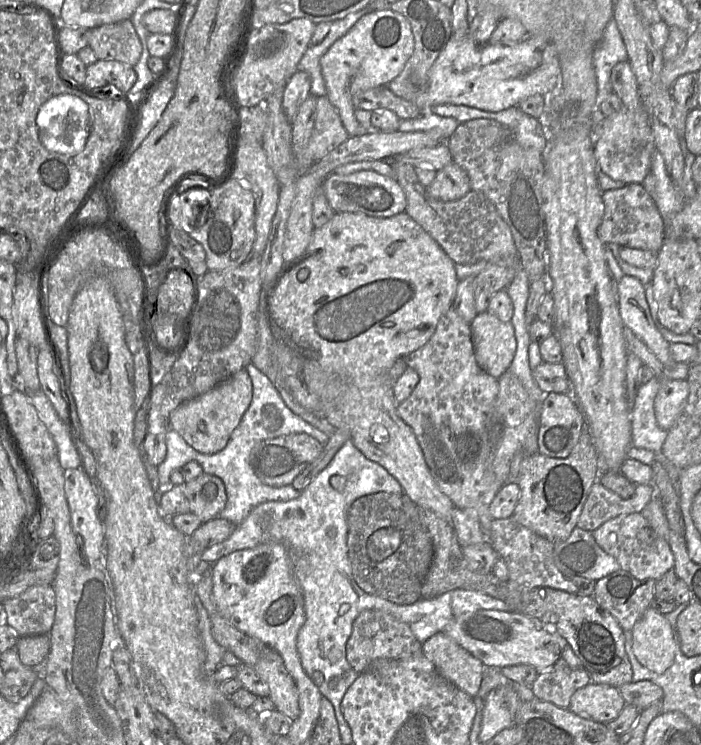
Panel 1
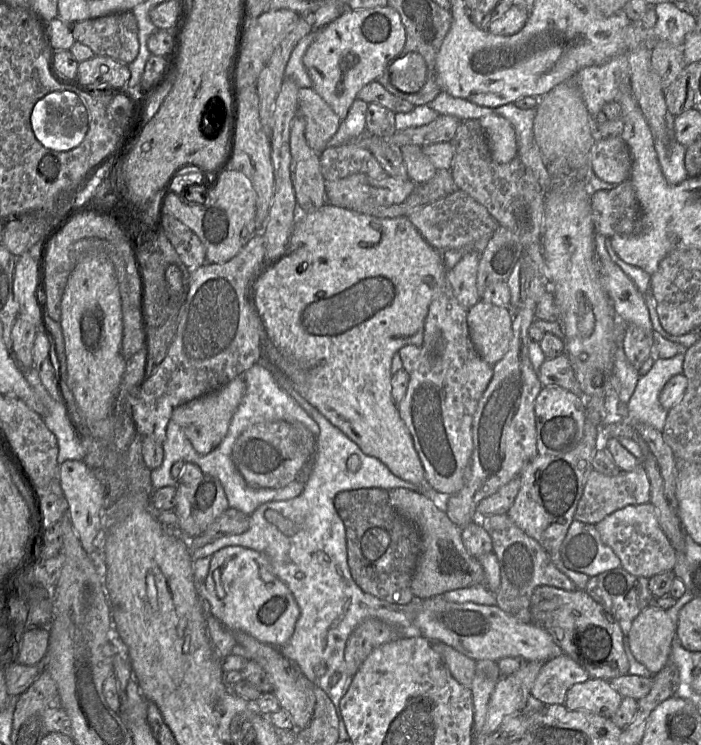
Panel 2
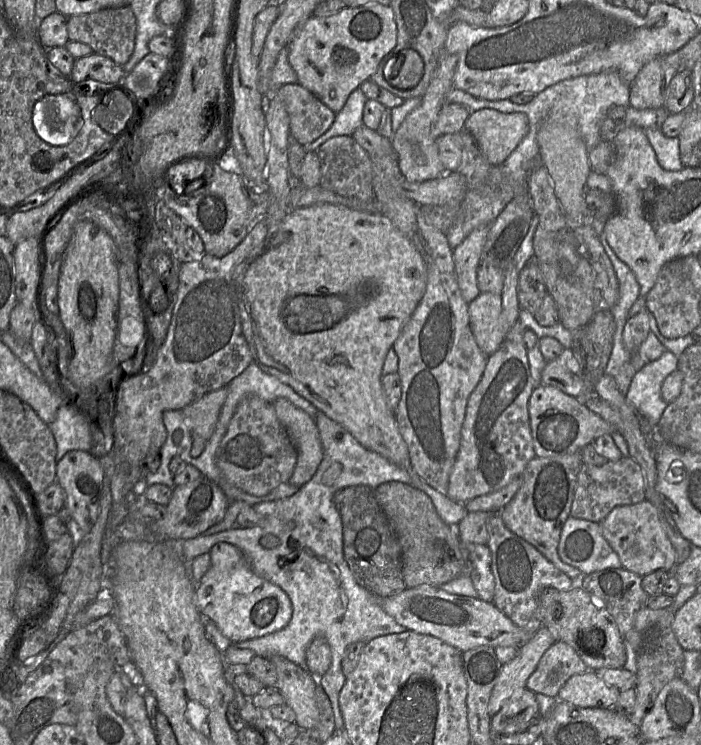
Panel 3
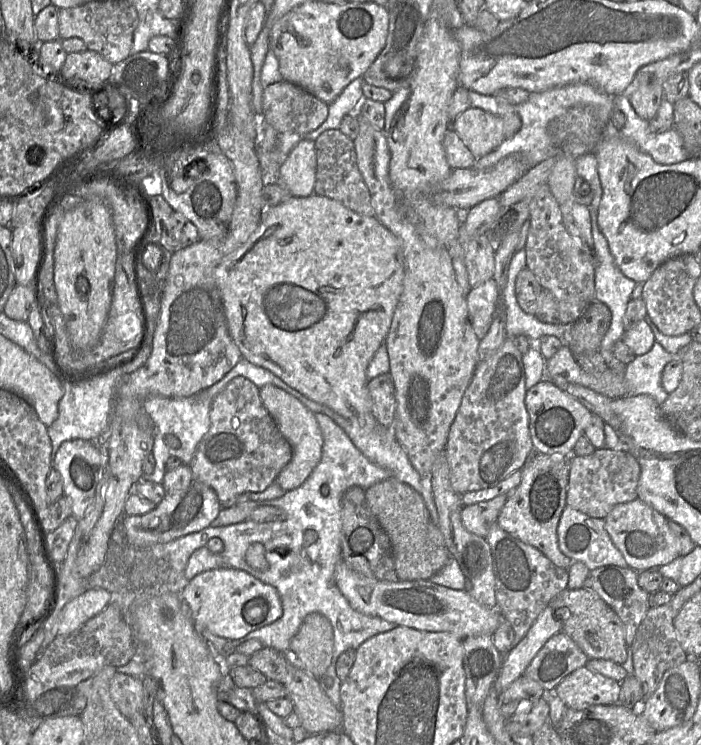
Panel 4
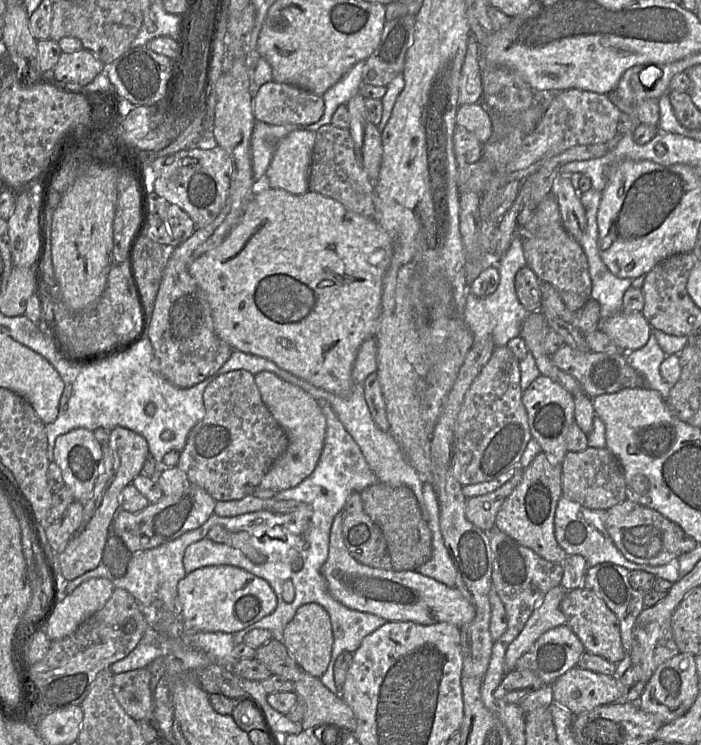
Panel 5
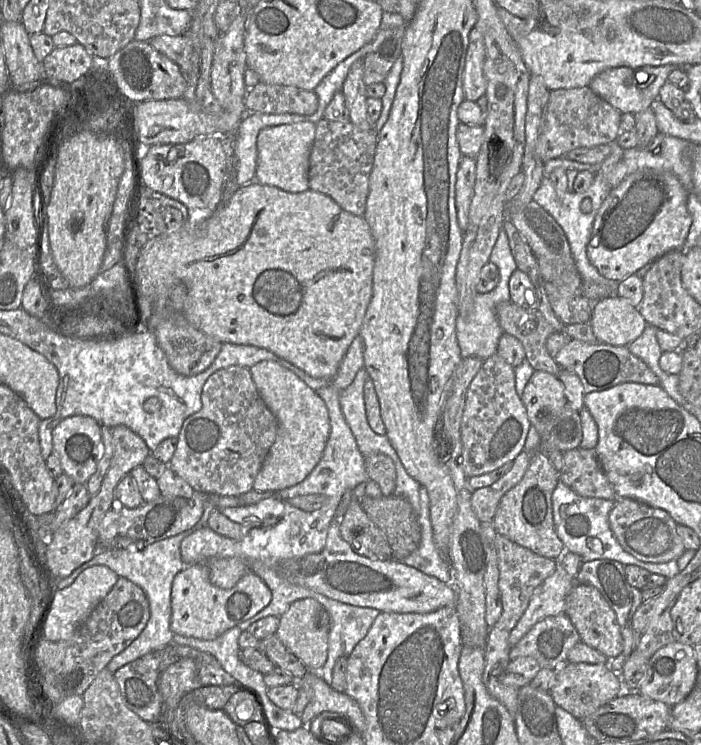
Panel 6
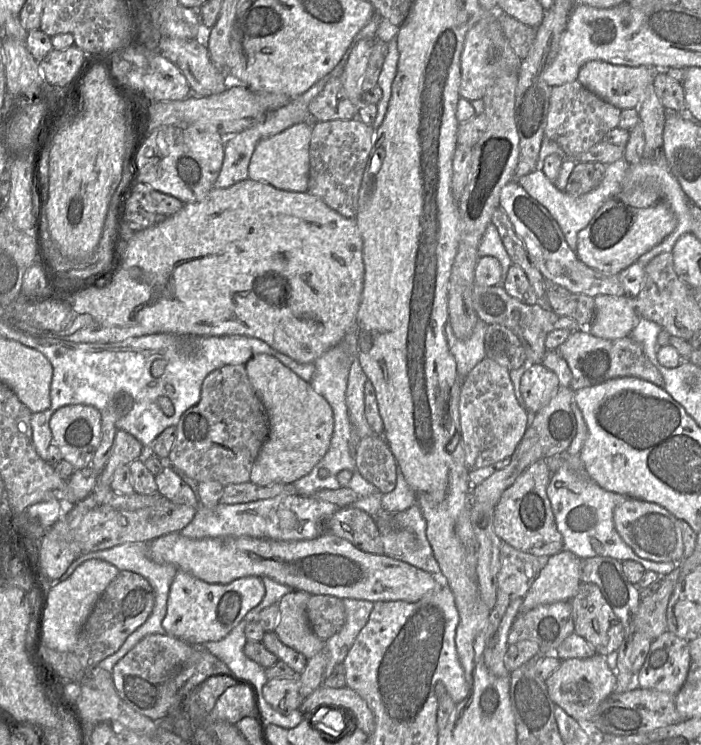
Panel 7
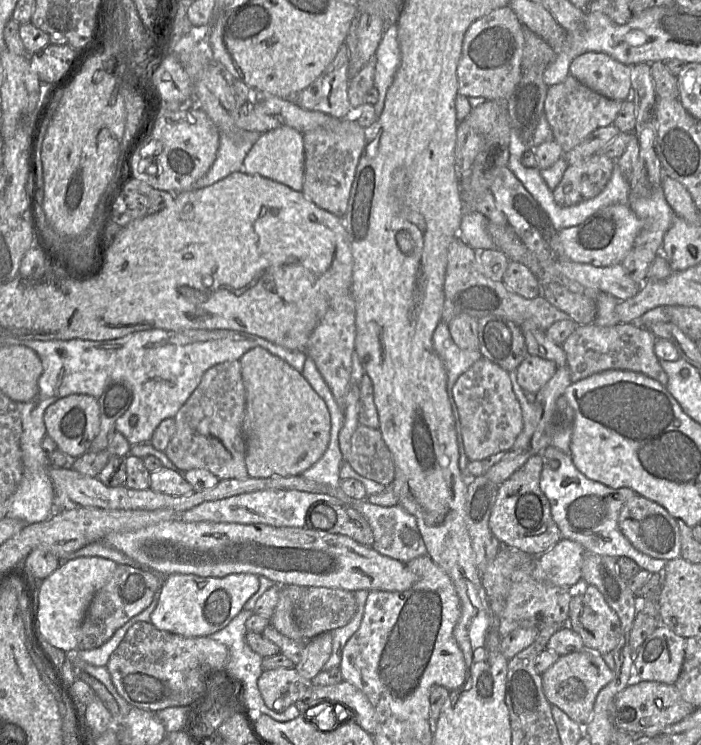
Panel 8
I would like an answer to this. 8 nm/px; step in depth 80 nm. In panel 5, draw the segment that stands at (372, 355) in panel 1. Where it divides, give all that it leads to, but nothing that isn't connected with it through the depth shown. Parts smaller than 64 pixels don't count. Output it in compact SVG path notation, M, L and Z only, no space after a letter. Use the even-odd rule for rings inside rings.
M256 188L256 193L237 226L218 247L193 261L190 266L190 274L207 296L214 330L221 340L234 350L268 359L278 367L318 388L346 396L355 384L352 370L358 350L363 341L373 338L378 329L384 278L392 255L393 242L390 235L372 217L351 212L340 202L311 190L301 195L294 195L284 190L264 188L257 191Z

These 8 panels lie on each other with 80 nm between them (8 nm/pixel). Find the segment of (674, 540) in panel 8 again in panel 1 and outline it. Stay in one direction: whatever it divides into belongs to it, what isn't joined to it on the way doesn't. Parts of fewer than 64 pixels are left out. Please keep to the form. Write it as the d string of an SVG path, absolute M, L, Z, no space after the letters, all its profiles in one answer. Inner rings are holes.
M642 513L620 515L592 532L596 543L613 556L620 568L638 580L658 580L674 568L675 558L667 539L657 535Z

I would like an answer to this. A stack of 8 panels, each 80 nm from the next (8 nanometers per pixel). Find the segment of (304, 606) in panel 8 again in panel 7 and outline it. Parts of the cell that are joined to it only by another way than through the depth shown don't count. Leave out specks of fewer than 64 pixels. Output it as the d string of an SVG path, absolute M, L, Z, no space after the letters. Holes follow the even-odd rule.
M311 595L307 604L307 616L312 630L323 640L337 633L346 621L342 599L331 595Z

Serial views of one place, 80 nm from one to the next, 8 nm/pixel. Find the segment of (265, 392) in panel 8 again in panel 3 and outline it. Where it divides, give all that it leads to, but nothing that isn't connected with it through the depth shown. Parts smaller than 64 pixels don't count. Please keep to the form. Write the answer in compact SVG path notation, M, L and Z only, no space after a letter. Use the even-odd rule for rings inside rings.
M285 398L276 399L272 405L297 451L297 462L288 483L302 487L313 477L323 458L316 422Z

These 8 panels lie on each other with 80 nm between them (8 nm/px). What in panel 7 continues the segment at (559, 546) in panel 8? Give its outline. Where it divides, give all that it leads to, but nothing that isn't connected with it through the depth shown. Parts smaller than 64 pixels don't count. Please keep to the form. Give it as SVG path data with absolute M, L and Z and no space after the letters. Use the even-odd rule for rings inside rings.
M566 549L550 556L530 586L520 613L539 605L570 601L581 584L580 562L580 558Z

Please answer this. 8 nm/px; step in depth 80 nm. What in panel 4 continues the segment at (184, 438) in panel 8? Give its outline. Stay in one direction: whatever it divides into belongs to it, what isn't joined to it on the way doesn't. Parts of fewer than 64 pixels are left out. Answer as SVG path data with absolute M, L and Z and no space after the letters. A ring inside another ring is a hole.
M238 376L214 397L210 408L210 427L199 441L188 465L194 480L211 487L222 507L235 505L238 496L246 492L264 491L275 482L280 471L292 458L292 447L264 407L259 390L249 379Z

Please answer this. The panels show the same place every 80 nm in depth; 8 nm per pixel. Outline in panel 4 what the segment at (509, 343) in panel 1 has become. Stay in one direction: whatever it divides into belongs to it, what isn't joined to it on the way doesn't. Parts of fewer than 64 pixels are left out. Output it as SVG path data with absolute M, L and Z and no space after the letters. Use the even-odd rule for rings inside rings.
M490 278L470 289L466 295L472 328L481 340L488 333L499 308L499 287Z

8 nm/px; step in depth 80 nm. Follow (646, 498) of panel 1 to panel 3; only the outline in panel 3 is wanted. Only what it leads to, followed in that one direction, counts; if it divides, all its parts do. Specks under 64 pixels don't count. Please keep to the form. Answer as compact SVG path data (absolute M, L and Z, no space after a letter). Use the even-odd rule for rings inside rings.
M623 456L601 466L583 463L577 476L570 515L600 523L616 506L637 504L645 498L645 476L641 466L632 457Z

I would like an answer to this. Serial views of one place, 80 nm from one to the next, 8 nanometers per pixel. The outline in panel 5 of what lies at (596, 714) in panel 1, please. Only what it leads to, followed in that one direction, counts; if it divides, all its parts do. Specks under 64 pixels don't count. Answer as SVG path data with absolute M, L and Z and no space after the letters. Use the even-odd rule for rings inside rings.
M577 665L552 684L552 695L555 702L578 715L620 700L620 678Z

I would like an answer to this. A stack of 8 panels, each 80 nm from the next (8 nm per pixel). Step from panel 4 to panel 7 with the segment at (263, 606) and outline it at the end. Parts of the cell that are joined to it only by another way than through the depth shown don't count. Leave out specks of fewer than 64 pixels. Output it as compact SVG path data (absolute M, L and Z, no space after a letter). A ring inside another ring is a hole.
M179 570L170 586L167 612L162 626L166 634L193 646L201 646L226 637L264 596L265 587L256 576L242 577L228 584L212 584Z

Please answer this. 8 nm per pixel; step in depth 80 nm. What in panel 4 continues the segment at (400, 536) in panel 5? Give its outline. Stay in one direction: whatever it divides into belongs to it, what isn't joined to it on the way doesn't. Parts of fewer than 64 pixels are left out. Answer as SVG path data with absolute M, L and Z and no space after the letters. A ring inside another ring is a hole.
M388 478L365 490L369 509L389 536L400 581L430 580L451 556L443 534L430 517L422 496L408 484Z

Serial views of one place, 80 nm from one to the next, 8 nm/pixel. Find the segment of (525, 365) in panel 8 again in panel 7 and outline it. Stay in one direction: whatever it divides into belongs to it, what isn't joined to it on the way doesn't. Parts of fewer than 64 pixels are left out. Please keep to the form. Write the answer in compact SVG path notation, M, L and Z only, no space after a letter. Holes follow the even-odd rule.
M543 363L530 364L520 381L526 411L530 414L538 412L556 395L559 387L557 375Z

